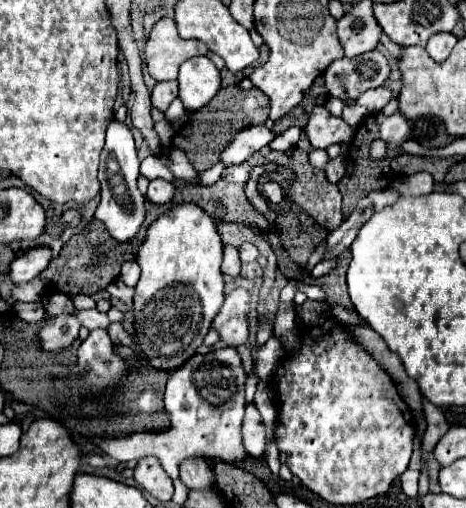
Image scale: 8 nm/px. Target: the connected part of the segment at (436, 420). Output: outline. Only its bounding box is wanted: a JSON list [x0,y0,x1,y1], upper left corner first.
[422,399,450,461]

